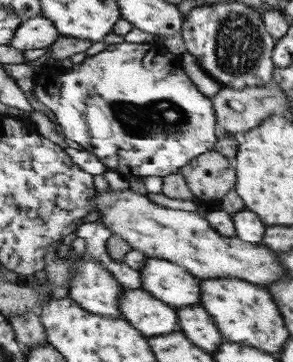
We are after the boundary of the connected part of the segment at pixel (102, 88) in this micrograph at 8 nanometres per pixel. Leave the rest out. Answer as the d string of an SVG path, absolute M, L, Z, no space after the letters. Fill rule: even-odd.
M154 39L144 43L132 43L125 40L122 43L109 45L96 55L87 56L82 63L72 65L70 69L59 74L58 77L51 78L50 81L47 81L47 78L35 80L31 92L36 95L38 101L55 114L56 120L67 138L78 143L83 149L96 154L109 170L124 176L132 174L144 178L146 176L169 176L169 174L179 173L195 157L210 150L216 150L218 144L218 114L214 107L214 100L207 98L197 89L197 85L185 72L182 55L171 52L163 43Z

